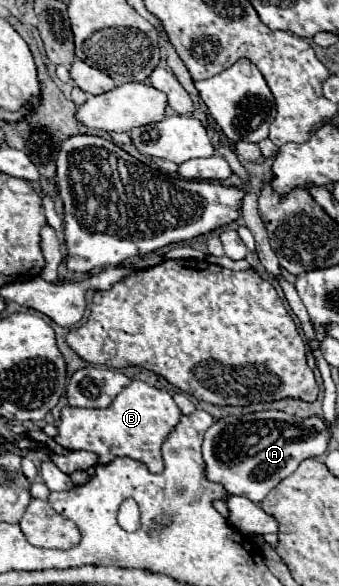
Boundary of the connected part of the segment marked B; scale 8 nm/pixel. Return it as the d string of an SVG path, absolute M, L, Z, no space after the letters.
M134 379L124 387L118 397L106 409L78 409L66 405L60 415L58 435L54 437L64 449L84 449L98 455L98 465L108 465L118 457L130 457L142 461L150 471L158 473L164 469L160 447L168 431L178 423L180 409L172 395L160 391L140 379Z

